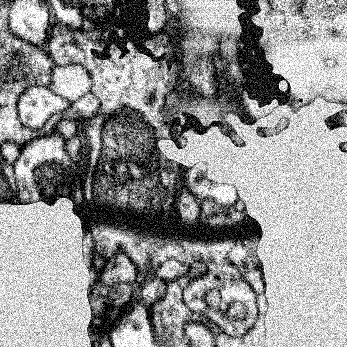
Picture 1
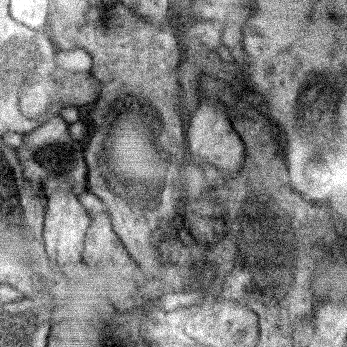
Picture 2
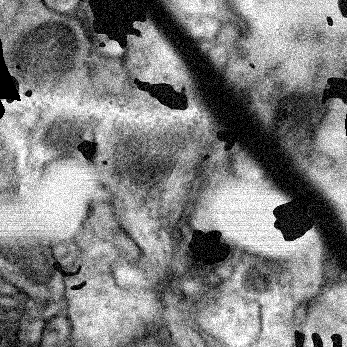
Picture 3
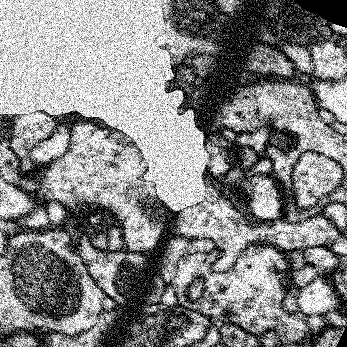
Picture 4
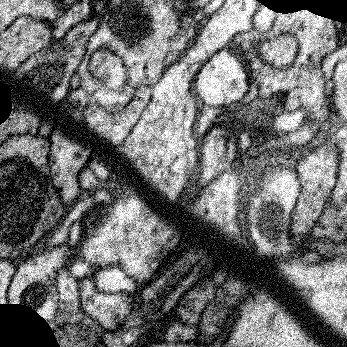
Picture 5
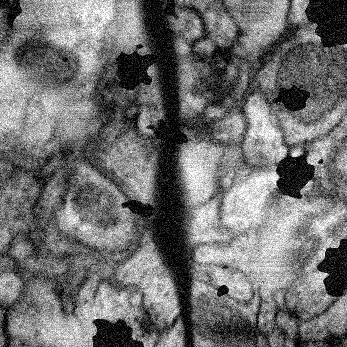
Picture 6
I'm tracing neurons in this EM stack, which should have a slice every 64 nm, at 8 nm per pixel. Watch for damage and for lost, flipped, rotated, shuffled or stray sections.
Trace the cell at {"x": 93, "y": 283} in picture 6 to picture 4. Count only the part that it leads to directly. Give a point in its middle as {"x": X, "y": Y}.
{"x": 258, "y": 142}

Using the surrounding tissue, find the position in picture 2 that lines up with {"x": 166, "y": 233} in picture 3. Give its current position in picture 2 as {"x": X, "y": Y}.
{"x": 165, "y": 244}

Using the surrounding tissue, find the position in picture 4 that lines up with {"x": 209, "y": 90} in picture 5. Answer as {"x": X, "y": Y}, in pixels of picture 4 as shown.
{"x": 251, "y": 199}

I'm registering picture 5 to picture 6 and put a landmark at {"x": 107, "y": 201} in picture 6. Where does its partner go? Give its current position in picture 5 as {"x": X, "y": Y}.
{"x": 255, "y": 202}

